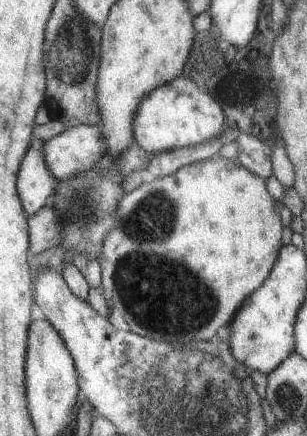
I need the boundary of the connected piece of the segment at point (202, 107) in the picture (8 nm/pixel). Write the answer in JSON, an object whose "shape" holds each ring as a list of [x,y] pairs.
{"shape":[[[177,76],[169,83],[158,85],[139,102],[132,123],[133,141],[152,155],[173,151],[174,149],[192,146],[217,137],[221,133],[224,121],[221,107],[213,101],[213,97],[209,93],[199,91],[199,87],[195,85],[191,78]]]}

